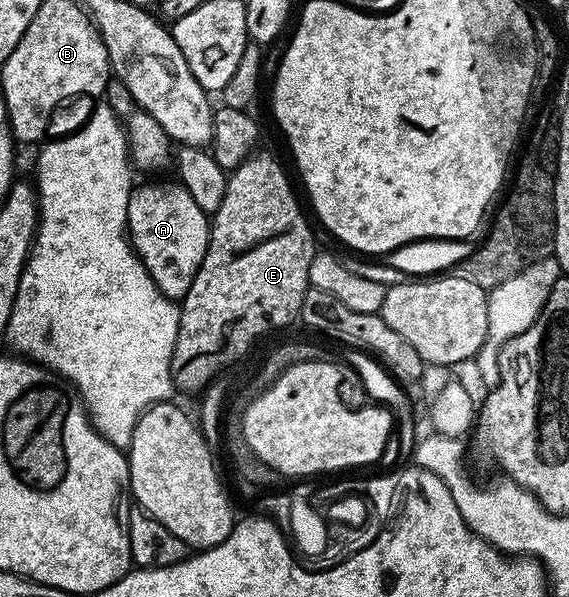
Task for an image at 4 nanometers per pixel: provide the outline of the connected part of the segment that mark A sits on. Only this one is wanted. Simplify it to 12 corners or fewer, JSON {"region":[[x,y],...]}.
{"region":[[182,184],[129,198],[131,247],[170,300],[205,258],[208,213]]}

